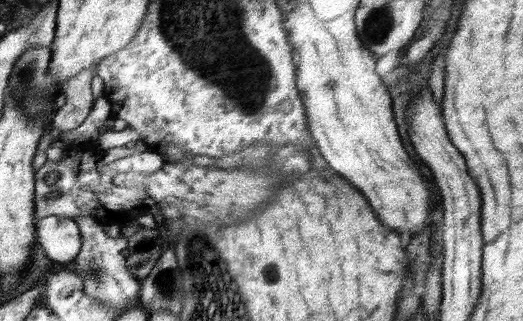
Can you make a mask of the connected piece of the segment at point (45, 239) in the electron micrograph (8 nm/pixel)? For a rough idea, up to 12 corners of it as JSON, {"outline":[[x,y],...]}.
{"outline":[[48,216],[37,242],[56,266],[70,266],[81,250],[78,223]]}

